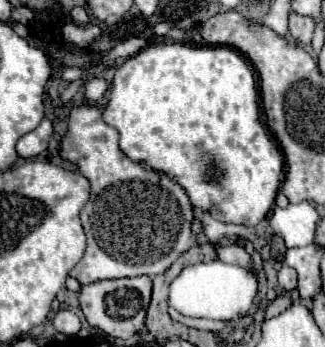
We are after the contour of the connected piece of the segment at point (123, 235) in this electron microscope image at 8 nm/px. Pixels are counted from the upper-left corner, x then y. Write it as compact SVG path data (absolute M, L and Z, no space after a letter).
M84 105L72 109L60 155L76 163L92 185L92 197L80 213L88 247L80 263L70 271L80 283L138 275L154 277L196 245L196 237L190 231L194 221L192 205L184 189L174 185L164 173L154 173L154 169L144 169L130 161L118 147L118 131L102 121L100 107Z

